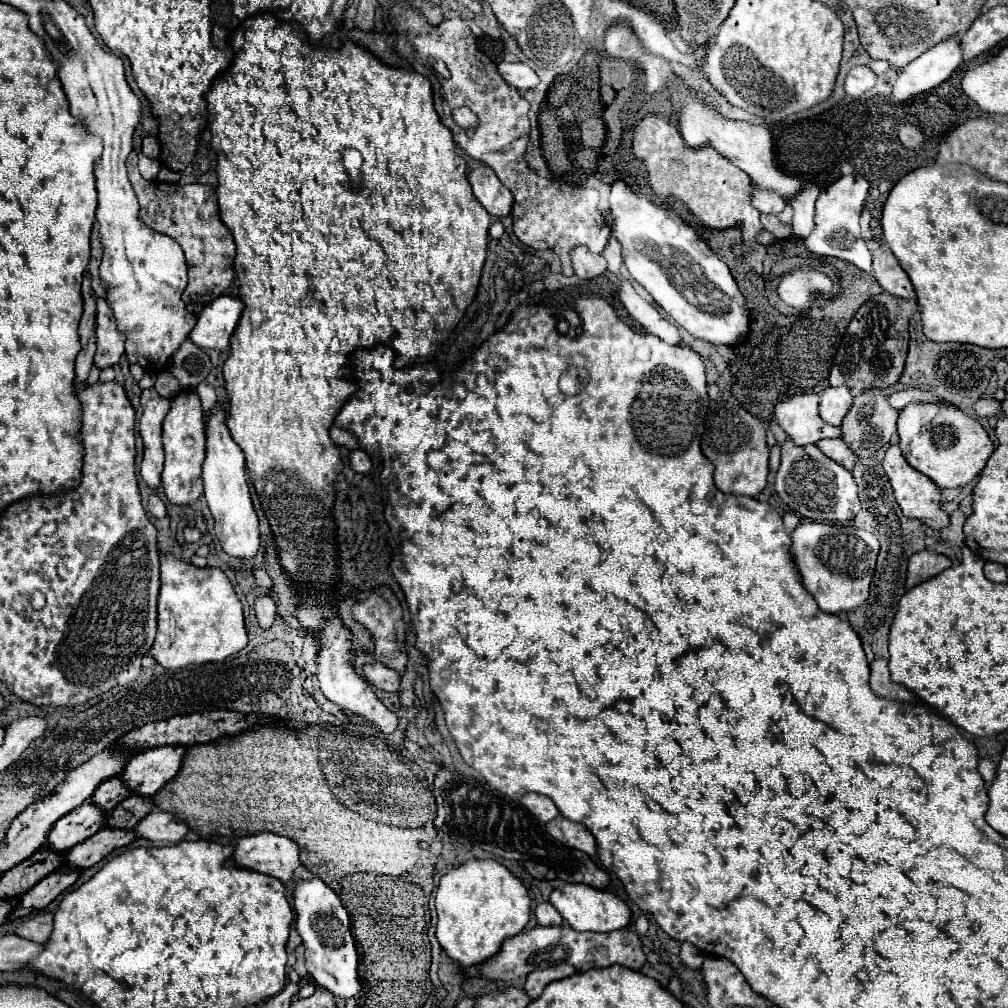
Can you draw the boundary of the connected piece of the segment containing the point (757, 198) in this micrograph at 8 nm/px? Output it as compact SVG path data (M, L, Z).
M753 184L753 190L751 190L751 204L753 208L757 208L759 212L767 212L767 214L779 214L787 202L785 198L779 198L777 192L771 192L771 190L761 190L759 186Z

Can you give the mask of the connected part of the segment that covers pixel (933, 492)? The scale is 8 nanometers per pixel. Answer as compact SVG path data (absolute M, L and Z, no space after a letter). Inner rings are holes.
M891 446L891 448L887 450L887 454L885 454L885 458L883 458L883 468L885 468L887 476L889 476L891 486L893 486L895 500L899 502L899 506L901 506L901 510L903 510L905 516L917 518L917 520L921 520L921 522L925 522L927 526L937 528L937 530L941 530L941 528L947 526L949 515L941 508L941 488L939 488L931 478L927 478L925 474L917 474L917 470L913 470L913 468L905 462L905 458L903 458L899 446Z

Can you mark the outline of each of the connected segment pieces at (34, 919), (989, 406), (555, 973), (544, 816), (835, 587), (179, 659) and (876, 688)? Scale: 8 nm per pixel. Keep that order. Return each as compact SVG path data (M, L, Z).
M37 912L35 916L31 916L23 924L19 924L15 928L15 934L25 940L31 940L31 942L45 944L51 930L53 930L53 914L51 912Z
M991 398L991 400L977 400L977 402L973 404L975 414L977 414L977 416L985 416L985 418L995 416L999 408L1001 408L1001 402L997 402L997 400L993 400L993 398Z
M569 964L551 966L551 968L545 968L545 970L535 970L533 974L527 976L525 992L527 992L531 998L537 998L537 996L541 996L543 988L545 988L549 982L561 980L561 978L567 978L567 976L573 976L573 974L575 974L575 968L569 966Z
M525 794L525 796L521 798L521 804L523 804L539 822L549 822L549 820L553 820L553 818L559 814L559 810L557 810L557 806L553 804L553 800L547 798L547 796L541 796L541 794Z
M807 522L799 524L789 536L793 562L801 574L801 582L823 612L849 612L867 600L879 552L879 540L871 532L837 524Z
M161 552L161 590L157 602L157 636L149 654L163 668L221 662L247 646L241 602L219 568L197 568Z
M875 656L875 660L871 662L871 690L881 698L889 698L897 702L917 702L913 692L891 680L887 670L887 660L879 656Z

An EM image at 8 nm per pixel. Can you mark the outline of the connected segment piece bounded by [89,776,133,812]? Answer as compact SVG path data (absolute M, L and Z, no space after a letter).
M113 776L113 778L105 780L95 790L95 794L93 794L93 798L89 802L109 812L109 810L113 810L113 806L117 806L117 802L123 802L131 794L133 792L129 790L129 786L125 786L125 782L121 782L121 776Z

